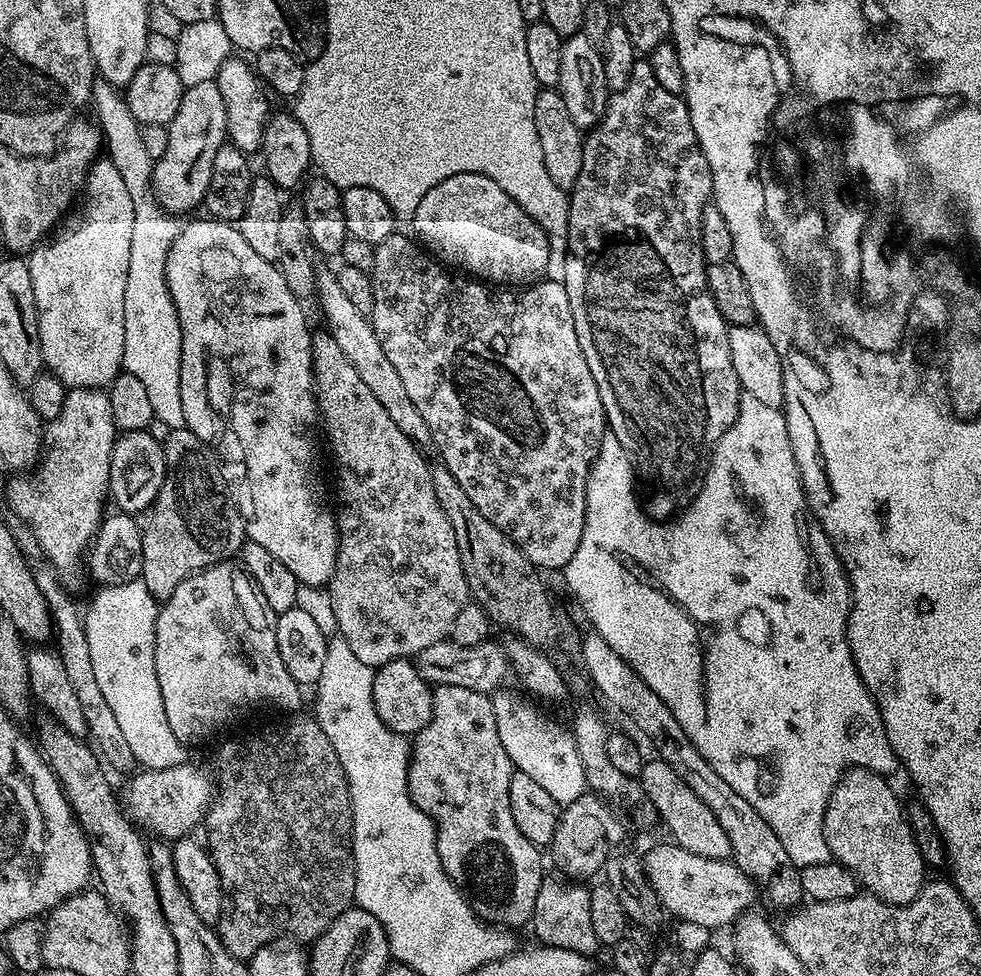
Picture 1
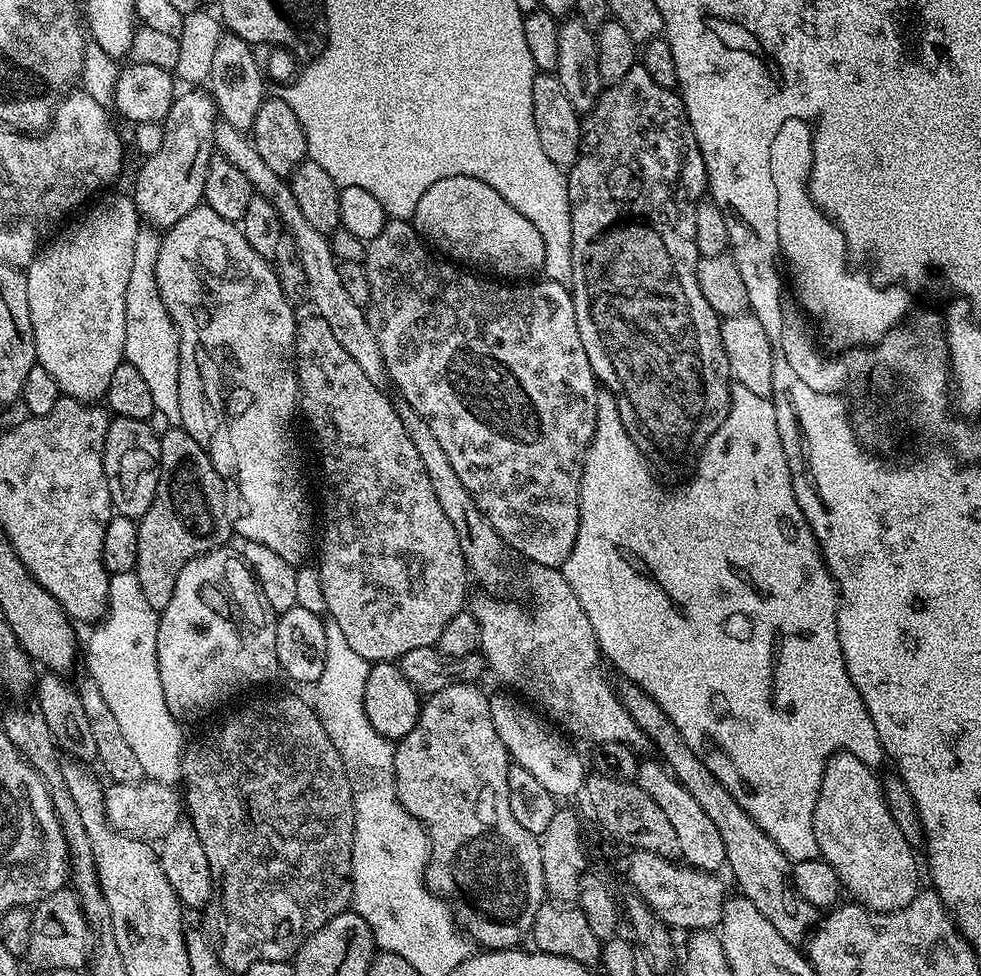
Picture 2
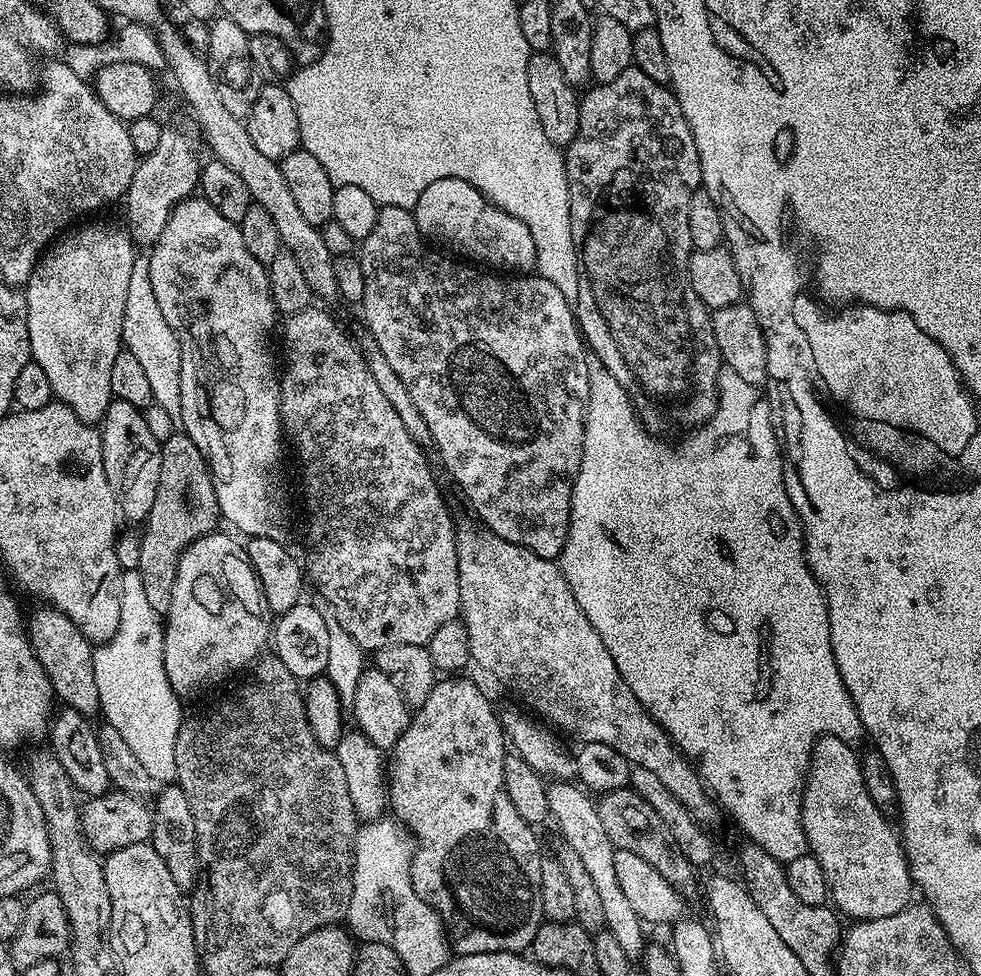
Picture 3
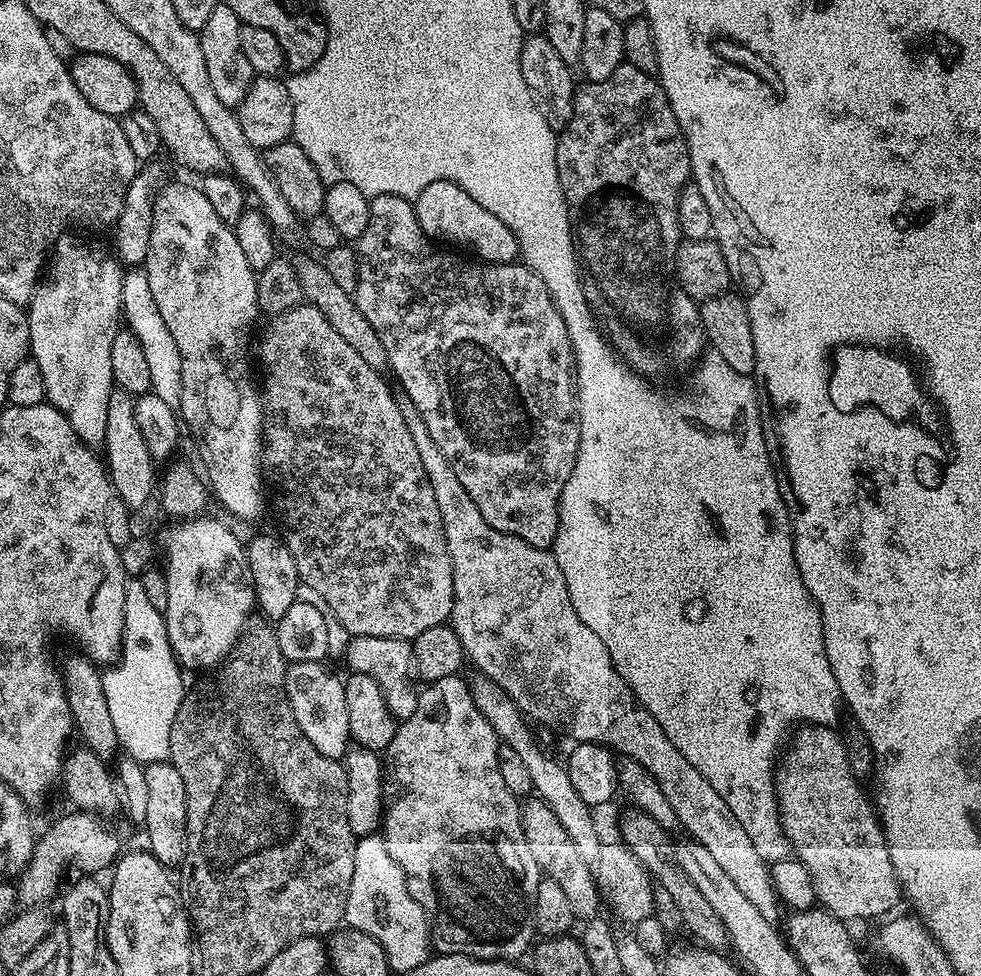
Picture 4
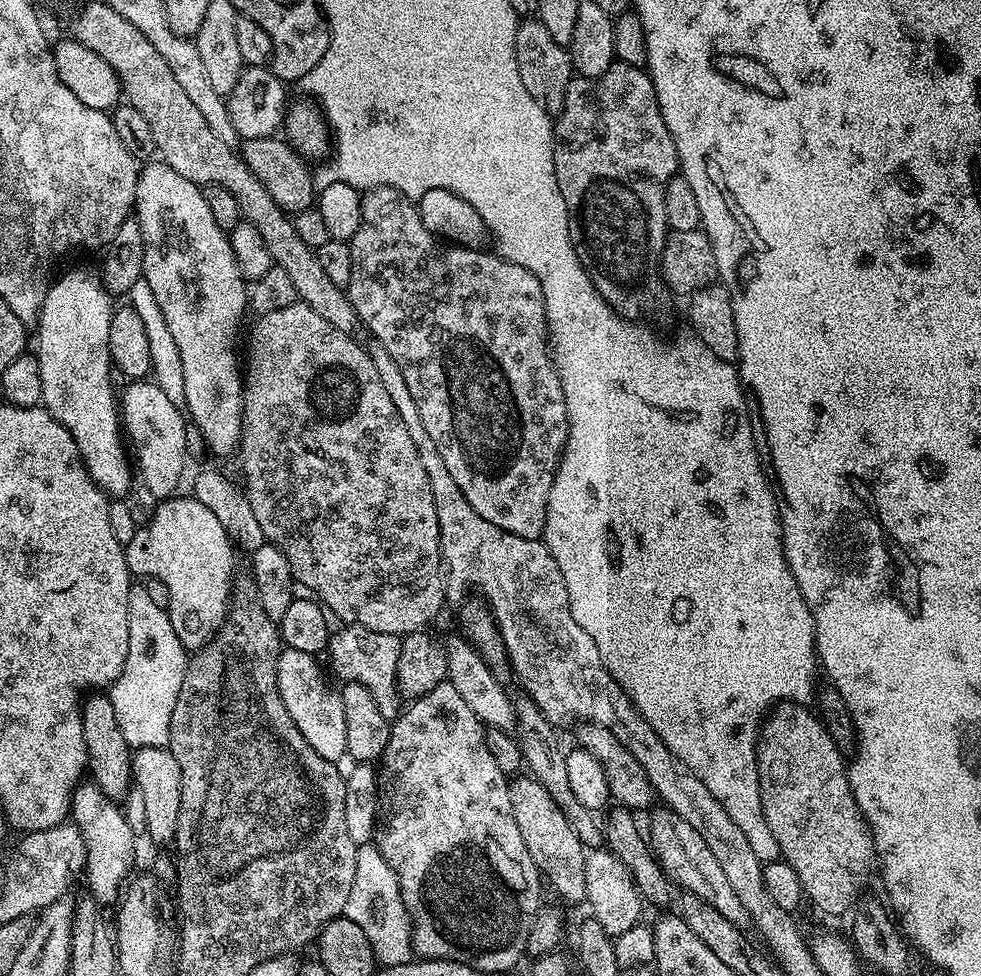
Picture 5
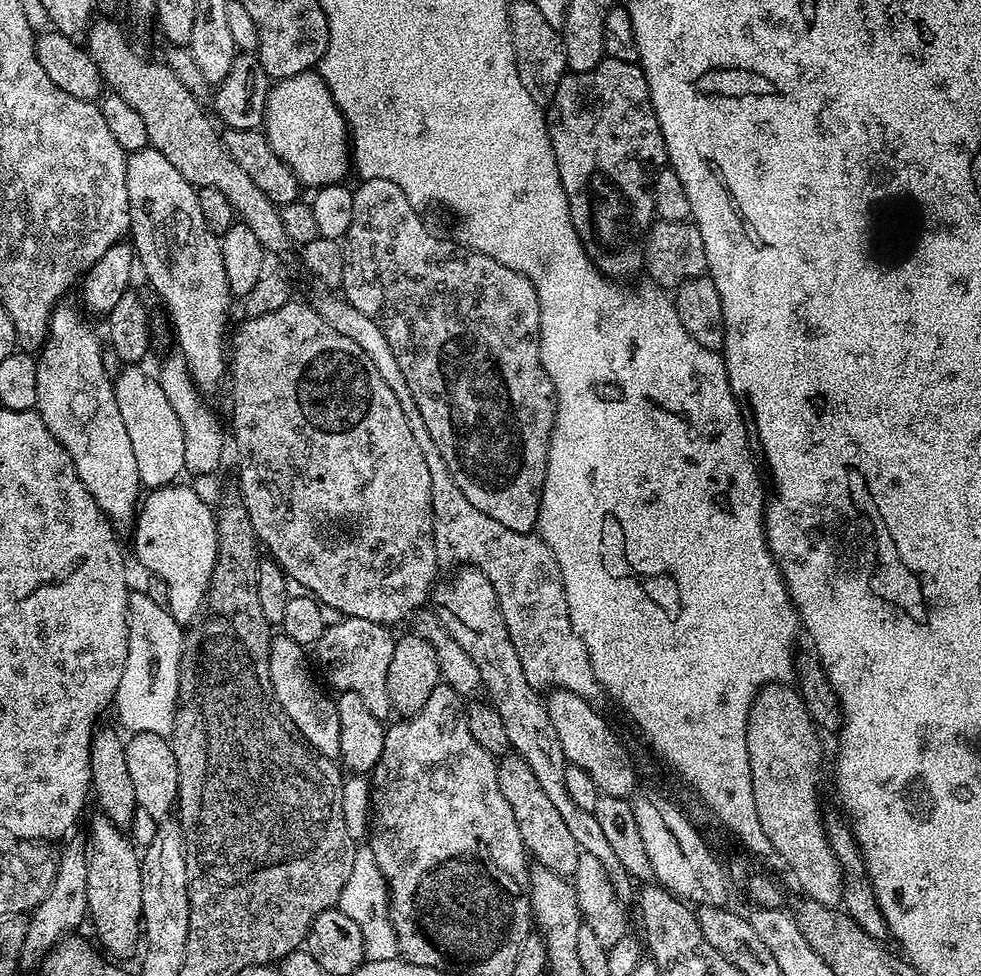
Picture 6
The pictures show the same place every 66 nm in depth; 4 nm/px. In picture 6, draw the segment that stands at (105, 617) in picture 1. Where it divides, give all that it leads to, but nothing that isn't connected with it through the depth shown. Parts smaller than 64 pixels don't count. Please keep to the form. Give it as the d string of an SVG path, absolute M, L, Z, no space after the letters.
M129 591L128 653L114 701L119 727L125 733L145 732L171 737L176 717L175 703L179 697L180 663L186 655L184 632L175 615L165 605L154 602L147 591Z

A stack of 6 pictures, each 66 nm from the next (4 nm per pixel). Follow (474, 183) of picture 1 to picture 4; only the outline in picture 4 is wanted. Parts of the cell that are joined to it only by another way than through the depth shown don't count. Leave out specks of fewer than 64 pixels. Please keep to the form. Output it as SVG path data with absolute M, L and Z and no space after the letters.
M449 180L430 182L430 186L426 186L426 190L422 190L422 194L416 196L414 203L418 226L422 226L429 241L443 242L457 249L465 248L460 250L486 264L517 263L520 256L520 243L510 230L510 226L494 218L494 214L490 214L486 206L478 206L478 202L474 202L474 198L470 198L470 194L466 194L466 190L462 190L454 182Z

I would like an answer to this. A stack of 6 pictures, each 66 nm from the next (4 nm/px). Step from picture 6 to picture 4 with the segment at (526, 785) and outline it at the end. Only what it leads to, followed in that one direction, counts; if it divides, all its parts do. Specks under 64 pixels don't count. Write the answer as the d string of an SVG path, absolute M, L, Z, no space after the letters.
M528 798L520 809L520 821L526 834L526 846L530 846L530 854L534 854L534 862L538 862L541 873L547 879L558 882L566 899L570 902L570 910L574 910L577 921L595 920L601 915L602 893L596 882L593 865L578 854L574 842L570 842L570 834L558 822L558 814L550 810L550 806L539 798Z

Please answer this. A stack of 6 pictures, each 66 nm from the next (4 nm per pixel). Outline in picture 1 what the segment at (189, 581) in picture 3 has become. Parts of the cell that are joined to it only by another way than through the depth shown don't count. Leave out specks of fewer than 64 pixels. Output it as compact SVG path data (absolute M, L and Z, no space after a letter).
M221 562L211 564L210 567L196 572L189 580L185 580L182 588L184 605L180 608L180 632L157 631L154 642L154 670L158 674L158 690L162 690L162 706L166 706L166 722L170 722L170 730L174 730L174 738L181 740L186 746L192 746L195 740L204 740L207 736L212 736L216 728L223 724L228 724L239 712L244 712L247 708L256 708L259 704L273 704L276 708L288 712L284 714L296 714L301 711L300 692L301 685L296 683L294 678L290 678L290 670L286 670L286 662L282 662L282 654L278 654L278 638L276 637L276 616L266 606L262 594L256 589L256 583L251 576L244 571L243 567L236 562Z

